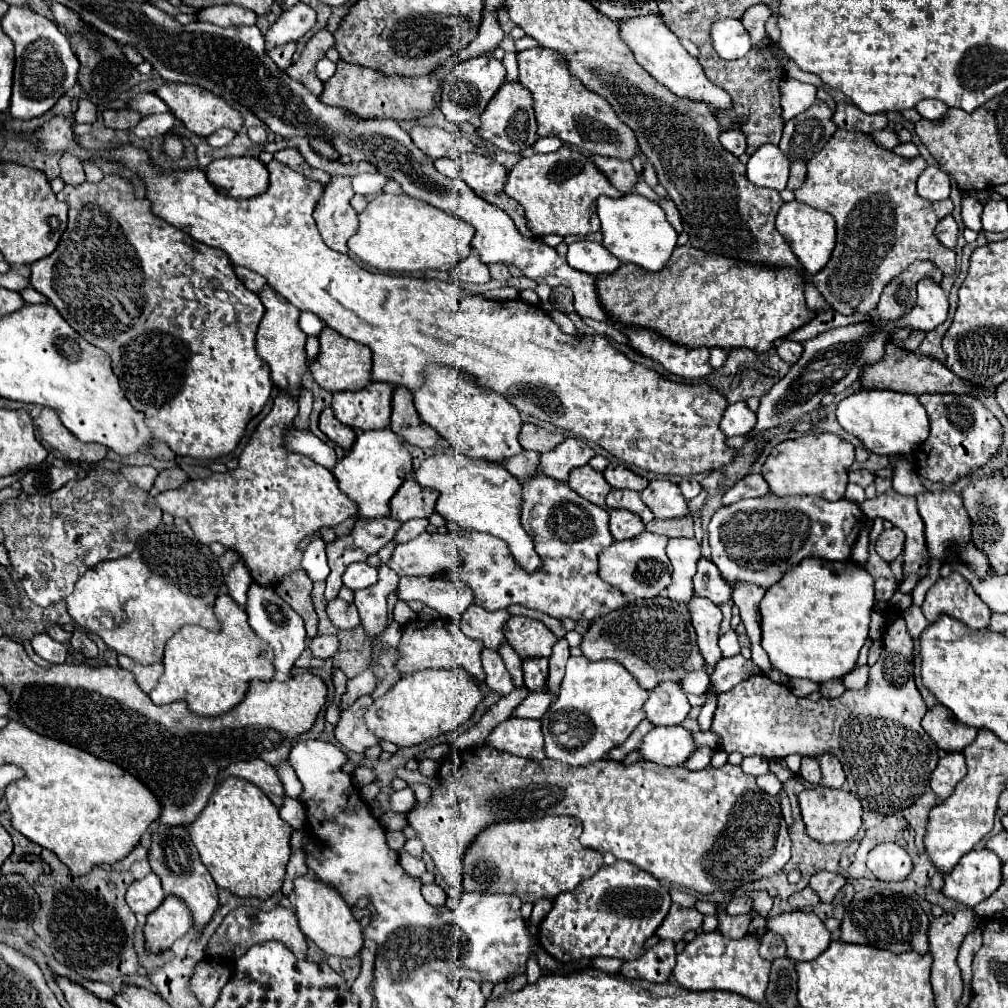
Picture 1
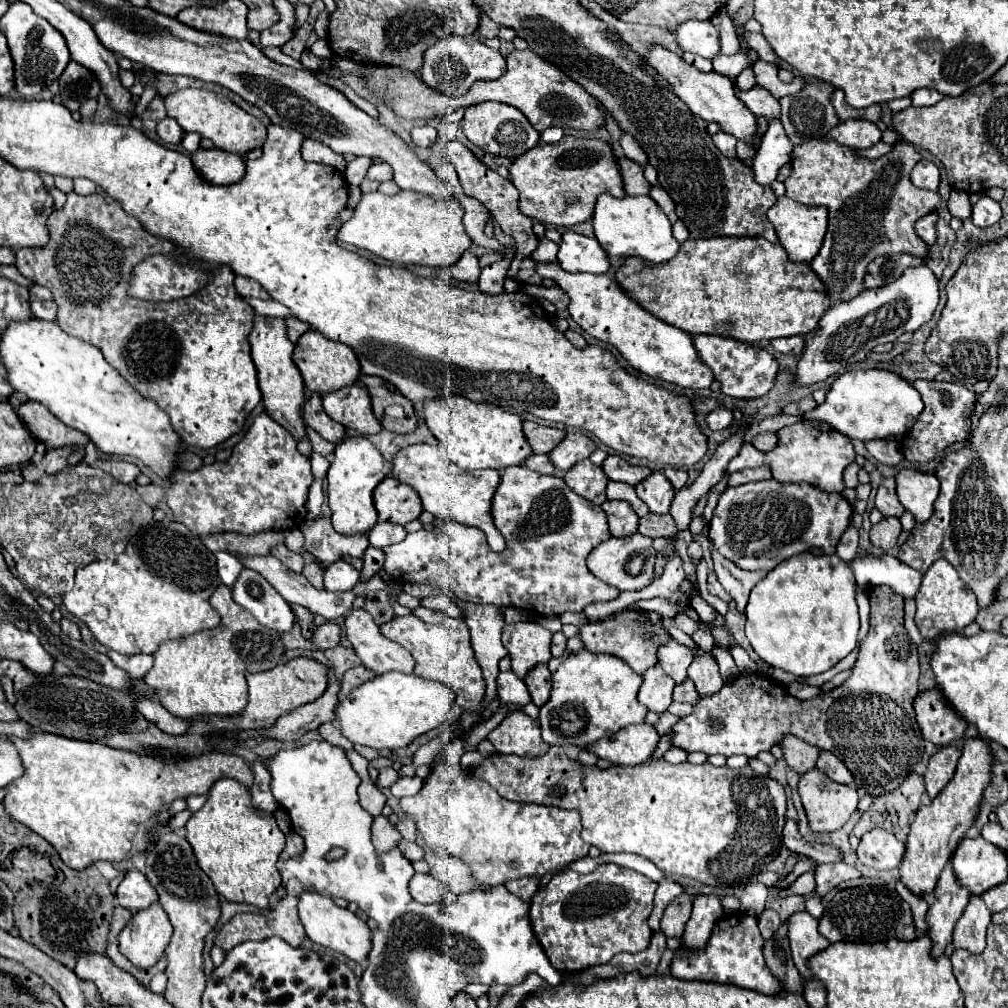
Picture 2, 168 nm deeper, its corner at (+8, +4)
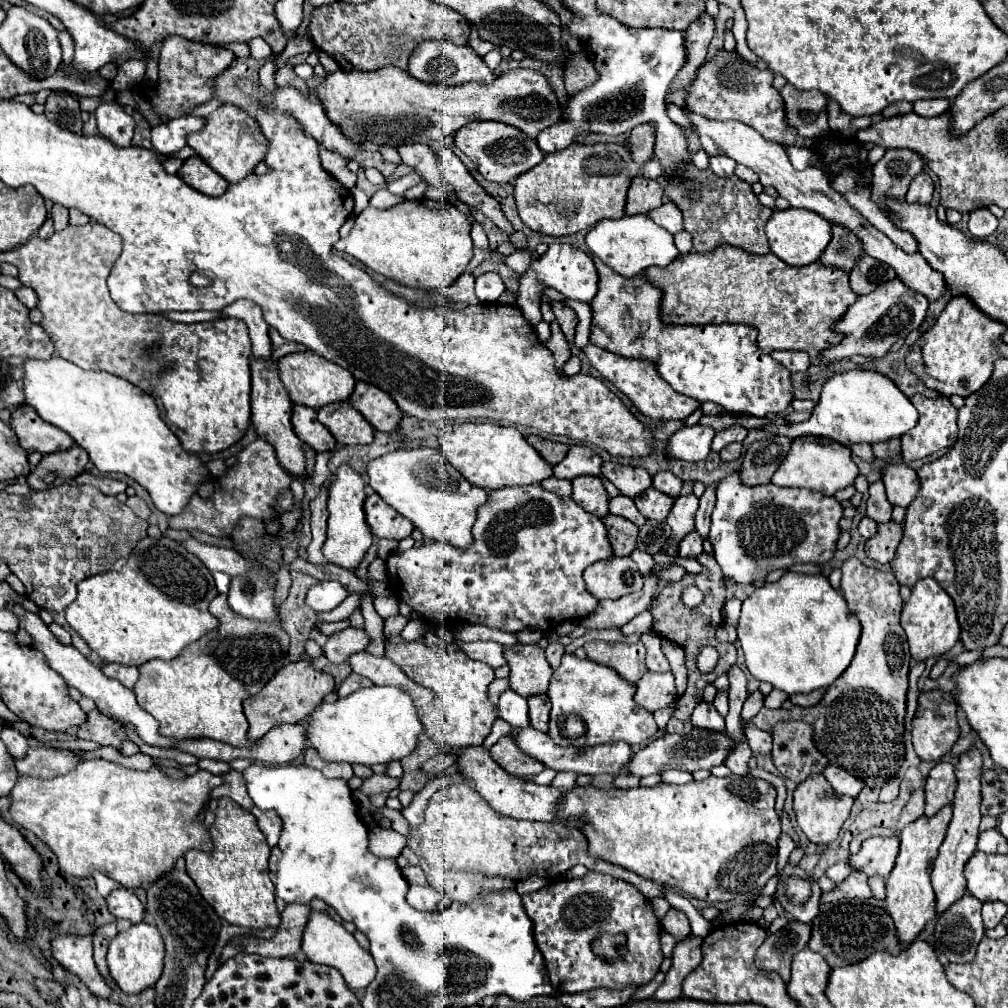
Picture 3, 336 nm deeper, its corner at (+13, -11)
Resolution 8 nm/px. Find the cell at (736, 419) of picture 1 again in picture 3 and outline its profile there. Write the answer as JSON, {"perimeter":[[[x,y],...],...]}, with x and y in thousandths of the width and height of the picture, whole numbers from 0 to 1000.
{"perimeter":[[[696,421],[681,423],[665,435],[663,452],[683,456],[683,458],[698,456],[706,446],[708,433],[710,429],[704,423],[696,423]]]}

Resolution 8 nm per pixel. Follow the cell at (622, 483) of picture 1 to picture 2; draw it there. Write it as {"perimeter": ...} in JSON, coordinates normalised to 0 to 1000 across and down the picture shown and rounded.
{"perimeter":[[[604,451],[598,457],[598,467],[602,469],[602,473],[606,477],[618,477],[624,481],[632,481],[634,477],[638,477],[640,473],[646,471],[646,465],[634,463],[634,461],[624,461],[614,451]]]}

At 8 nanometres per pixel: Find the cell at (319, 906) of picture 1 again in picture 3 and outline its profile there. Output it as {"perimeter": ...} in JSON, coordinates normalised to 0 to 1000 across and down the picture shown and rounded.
{"perimeter":[[[312,903],[308,905],[306,917],[304,917],[302,929],[300,929],[300,942],[302,942],[302,946],[306,948],[308,954],[333,960],[341,968],[343,976],[349,982],[363,980],[367,976],[367,972],[373,968],[373,956],[371,956],[367,944],[363,944],[355,937],[355,933],[347,925],[343,925],[343,921],[339,917],[335,917],[333,913],[329,913],[325,907],[312,905]]]}

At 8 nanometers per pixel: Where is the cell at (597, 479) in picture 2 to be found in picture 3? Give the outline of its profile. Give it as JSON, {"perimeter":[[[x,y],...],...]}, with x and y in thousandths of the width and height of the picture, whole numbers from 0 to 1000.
{"perimeter":[[[575,472],[567,476],[567,496],[593,514],[603,510],[605,492],[593,472]]]}

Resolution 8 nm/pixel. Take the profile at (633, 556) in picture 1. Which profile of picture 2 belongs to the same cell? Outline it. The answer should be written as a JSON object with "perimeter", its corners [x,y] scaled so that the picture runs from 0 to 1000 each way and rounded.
{"perimeter":[[[636,529],[624,531],[624,533],[606,533],[602,537],[598,537],[596,541],[592,541],[584,553],[582,553],[582,561],[584,566],[594,572],[596,576],[612,582],[614,586],[634,586],[638,582],[642,582],[646,578],[648,572],[648,549],[650,545],[646,543],[646,535],[638,533]]]}

